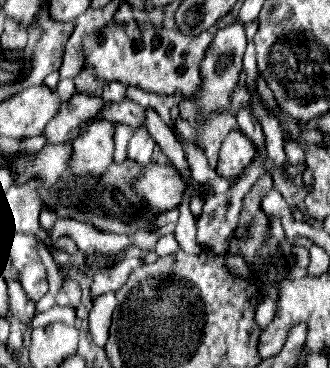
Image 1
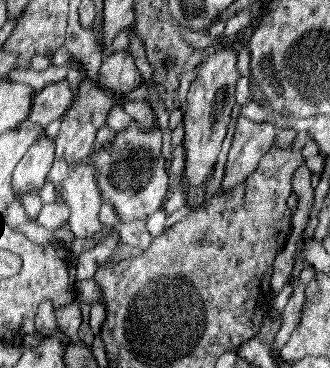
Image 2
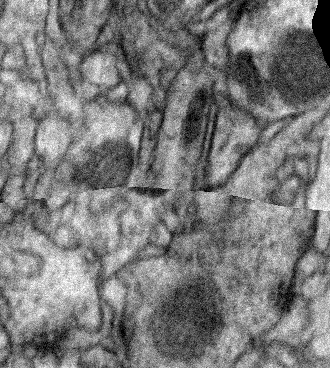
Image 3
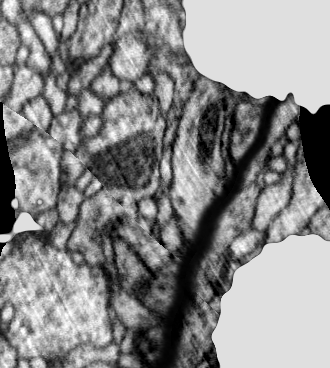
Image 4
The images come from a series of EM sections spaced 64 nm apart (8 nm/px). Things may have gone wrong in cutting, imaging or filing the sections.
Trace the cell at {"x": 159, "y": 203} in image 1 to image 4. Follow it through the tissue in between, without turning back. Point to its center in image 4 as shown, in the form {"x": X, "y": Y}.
{"x": 116, "y": 171}

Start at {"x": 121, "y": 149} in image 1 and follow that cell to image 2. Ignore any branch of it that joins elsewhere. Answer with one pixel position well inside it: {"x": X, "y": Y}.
{"x": 118, "y": 120}

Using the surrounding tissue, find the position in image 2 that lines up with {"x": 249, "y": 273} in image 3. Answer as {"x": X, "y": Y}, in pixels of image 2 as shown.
{"x": 228, "y": 273}

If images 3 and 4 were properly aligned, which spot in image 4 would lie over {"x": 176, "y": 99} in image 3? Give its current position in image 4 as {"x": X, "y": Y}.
{"x": 196, "y": 93}

